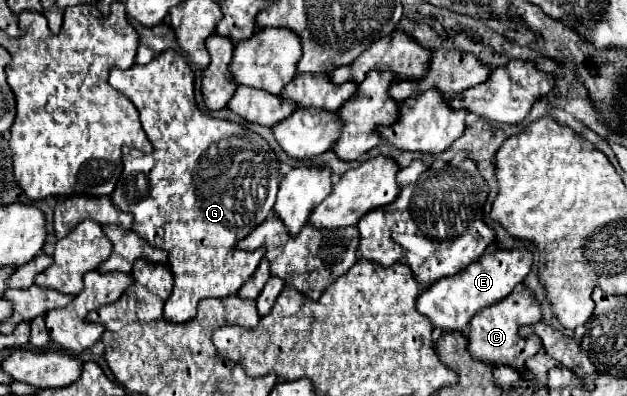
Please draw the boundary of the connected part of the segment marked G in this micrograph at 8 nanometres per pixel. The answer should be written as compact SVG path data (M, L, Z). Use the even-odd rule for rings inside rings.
M165 50L163 54L155 56L149 64L145 66L131 66L127 70L121 70L121 68L113 68L111 70L111 76L109 76L109 84L123 92L133 104L135 108L139 110L139 118L141 118L141 126L145 130L145 134L151 134L151 140L153 140L153 152L151 154L145 154L145 152L139 152L139 150L125 150L123 152L123 174L119 178L119 184L113 192L113 204L123 210L123 212L131 212L135 222L133 222L133 230L145 238L153 248L163 248L169 252L169 266L173 270L173 276L175 276L175 288L169 296L169 300L165 302L165 320L167 322L187 322L191 318L195 318L195 308L199 304L199 300L203 298L225 298L225 296L233 296L239 292L239 288L251 278L251 274L255 272L257 264L261 262L261 258L264 257L265 249L259 248L255 252L243 252L243 250L233 250L237 246L239 240L243 240L253 228L257 228L271 212L273 212L273 204L275 204L275 198L277 198L277 190L279 190L279 180L281 180L281 174L279 174L279 168L277 168L277 158L279 158L279 144L273 136L273 130L271 128L263 128L263 126L253 126L253 130L247 126L241 126L241 124L235 124L235 122L229 122L229 120L221 120L221 118L213 118L213 116L207 116L205 112L199 110L197 102L195 102L195 74L193 70L189 68L189 64L185 62L185 58L177 52L177 50ZM245 142L251 142L253 150L263 150L263 168L253 168L249 166L247 162L247 156L245 152L241 152L241 148L245 148Z

